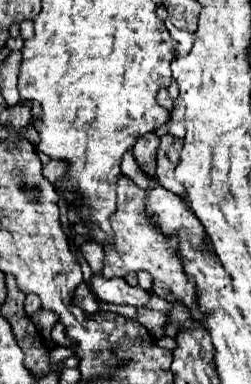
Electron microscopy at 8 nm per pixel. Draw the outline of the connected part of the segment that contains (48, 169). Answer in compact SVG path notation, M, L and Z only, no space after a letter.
M50 160L44 168L42 168L42 174L46 180L50 180L50 183L56 183L56 180L60 178L60 172L66 170L66 164L64 162L58 162L58 160Z

